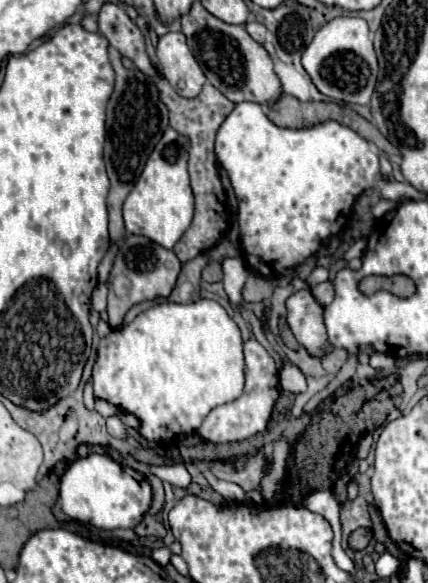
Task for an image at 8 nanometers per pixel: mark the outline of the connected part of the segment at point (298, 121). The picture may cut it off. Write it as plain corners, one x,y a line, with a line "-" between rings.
282,93
280,99
278,99
276,103
270,105
270,109
272,109
272,111
268,111
268,119
270,119
272,123
276,123
278,127
300,129
300,127
310,127
310,125
328,121
328,119
334,119
334,121
338,121
338,123
342,123
342,125
354,129
354,131
356,131
358,135
362,135
364,139
374,141
374,145
376,145
378,149
382,149
384,153
388,153
388,155
396,155
396,153
398,153
398,149
396,149
392,143
388,143
388,139
384,139
384,135
380,135
380,131
378,131
378,127
376,127
374,123
366,121
364,117
360,117
354,109
350,109
350,107
346,107
346,105
338,105
338,103
322,103
322,101
308,101
308,103
302,103
302,101
298,101
296,97

